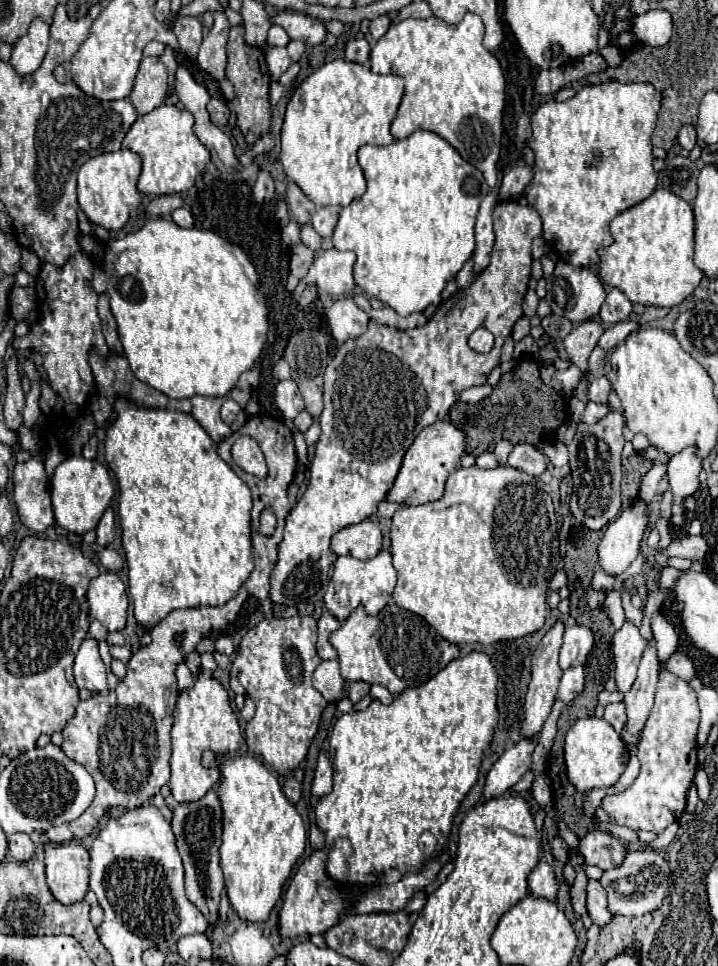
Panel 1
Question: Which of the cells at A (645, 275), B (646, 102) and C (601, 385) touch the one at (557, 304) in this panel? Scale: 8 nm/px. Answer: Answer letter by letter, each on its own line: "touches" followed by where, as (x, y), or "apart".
A: touches (601, 279)
B: touches (575, 265)
C: apart

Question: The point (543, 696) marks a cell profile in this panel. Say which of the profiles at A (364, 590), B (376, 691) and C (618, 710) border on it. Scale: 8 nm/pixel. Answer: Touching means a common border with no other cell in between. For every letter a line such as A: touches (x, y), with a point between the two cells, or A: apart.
A: apart
B: apart
C: apart

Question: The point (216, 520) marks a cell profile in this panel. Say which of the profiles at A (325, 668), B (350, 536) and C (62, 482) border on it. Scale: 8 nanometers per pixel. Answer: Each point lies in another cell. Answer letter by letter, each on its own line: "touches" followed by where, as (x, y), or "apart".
A: apart
B: apart
C: touches (113, 478)

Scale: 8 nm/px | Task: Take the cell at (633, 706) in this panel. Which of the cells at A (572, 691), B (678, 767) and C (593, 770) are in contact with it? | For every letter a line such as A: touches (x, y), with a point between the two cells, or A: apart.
A: apart
B: touches (654, 699)
C: touches (625, 743)

